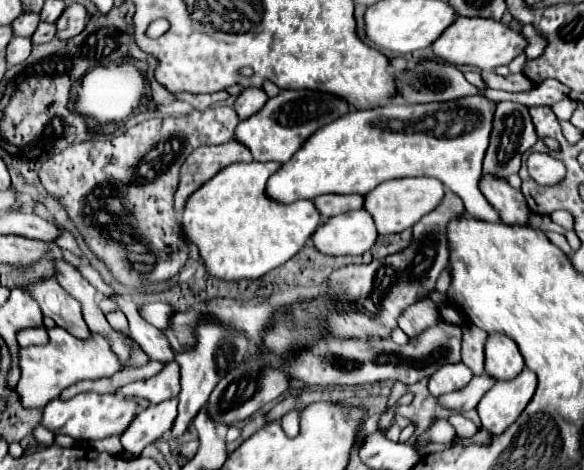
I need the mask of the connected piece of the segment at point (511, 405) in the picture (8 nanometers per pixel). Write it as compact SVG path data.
M525 368L517 378L497 380L477 406L481 426L491 434L501 434L525 410L535 388L537 376L529 368Z

